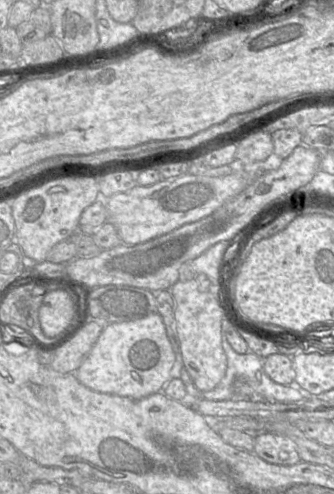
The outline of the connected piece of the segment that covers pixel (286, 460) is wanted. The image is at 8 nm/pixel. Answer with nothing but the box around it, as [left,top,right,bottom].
[254,432,301,466]

